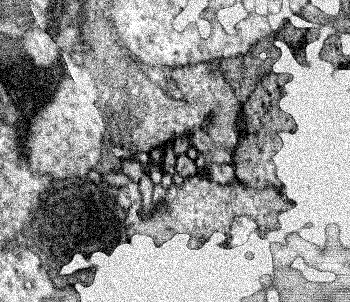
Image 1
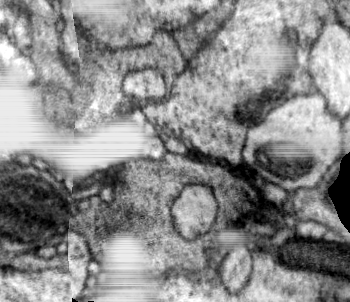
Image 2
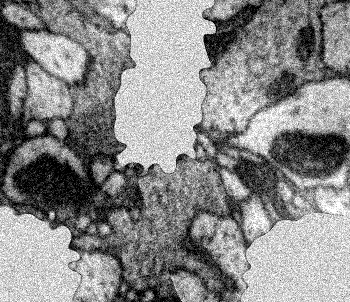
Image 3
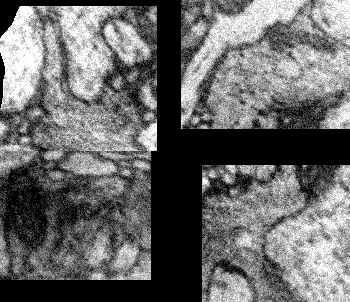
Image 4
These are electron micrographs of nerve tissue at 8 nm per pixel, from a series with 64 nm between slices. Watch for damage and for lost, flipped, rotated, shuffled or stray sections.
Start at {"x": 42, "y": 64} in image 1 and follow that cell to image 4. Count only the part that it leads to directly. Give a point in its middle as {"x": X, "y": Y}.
{"x": 230, "y": 298}

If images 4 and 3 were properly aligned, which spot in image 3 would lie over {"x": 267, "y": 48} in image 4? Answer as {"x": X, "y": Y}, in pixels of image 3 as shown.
{"x": 266, "y": 93}

